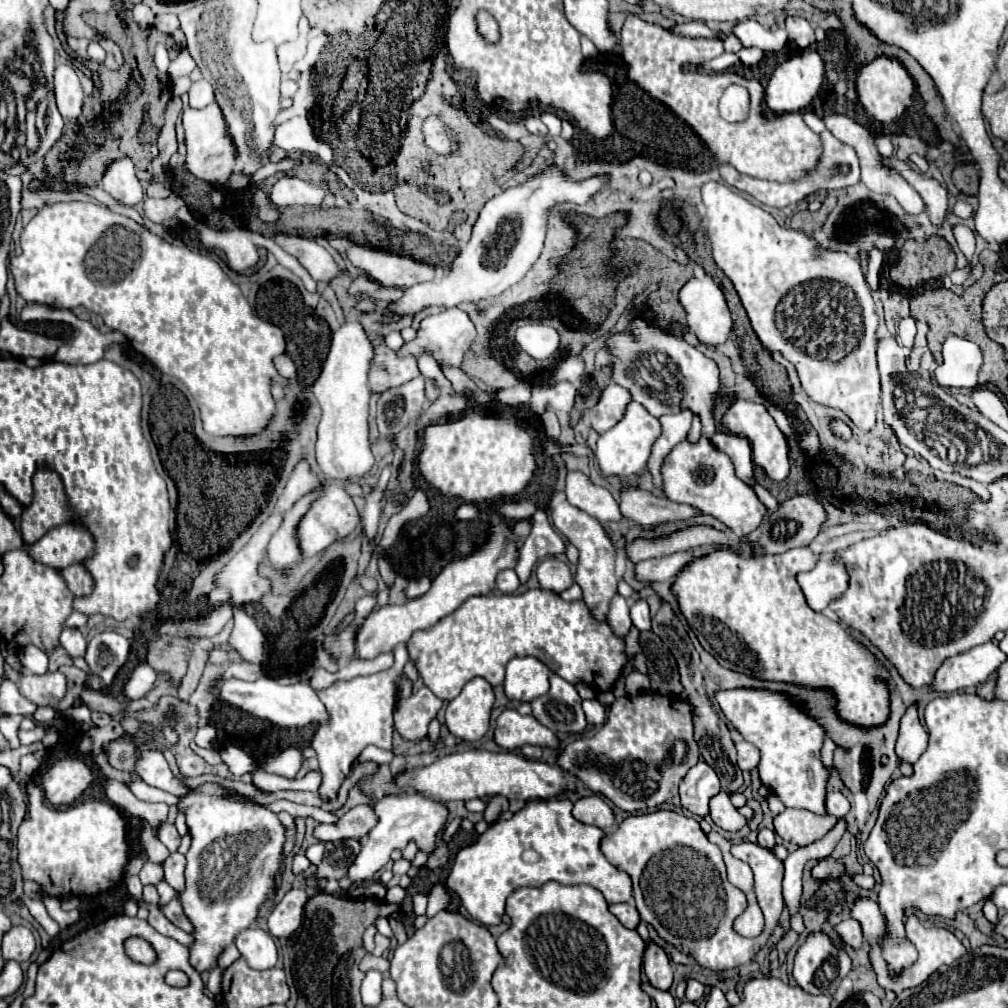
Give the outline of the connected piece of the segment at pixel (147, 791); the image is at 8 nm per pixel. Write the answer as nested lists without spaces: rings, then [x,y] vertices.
[[[136,778],[132,784],[128,784],[130,790],[144,802],[166,802],[168,806],[178,806],[178,796],[170,794],[170,792],[164,792],[164,790],[158,790],[154,786],[148,786],[142,778]]]

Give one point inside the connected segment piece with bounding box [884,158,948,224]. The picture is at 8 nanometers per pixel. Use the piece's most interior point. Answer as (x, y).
(934, 196)

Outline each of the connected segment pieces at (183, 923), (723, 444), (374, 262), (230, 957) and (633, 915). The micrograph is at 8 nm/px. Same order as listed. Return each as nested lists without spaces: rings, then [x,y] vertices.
[[[174,898],[172,902],[168,902],[164,908],[162,908],[162,912],[166,914],[166,918],[172,922],[172,924],[176,924],[178,928],[182,928],[184,932],[194,932],[194,926],[190,924],[190,920],[186,918],[186,914],[184,914],[184,908],[182,908],[182,902],[178,900],[178,898]]]
[[[718,430],[712,438],[712,444],[720,450],[726,452],[734,464],[736,476],[746,482],[746,484],[754,484],[754,474],[752,474],[752,452],[750,452],[750,442],[742,436],[730,436],[724,430]]]
[[[348,244],[346,254],[356,268],[364,270],[372,280],[384,286],[406,290],[414,284],[434,280],[434,268],[410,256],[396,256],[388,250],[374,250],[358,244]]]
[[[230,944],[220,956],[218,956],[218,960],[216,960],[216,966],[218,968],[222,968],[222,970],[226,970],[234,960],[238,960],[240,958],[240,952],[238,952],[238,948],[234,946],[234,944]]]
[[[612,904],[610,912],[620,920],[622,926],[626,926],[628,930],[636,930],[640,924],[640,916],[638,910],[632,904]]]

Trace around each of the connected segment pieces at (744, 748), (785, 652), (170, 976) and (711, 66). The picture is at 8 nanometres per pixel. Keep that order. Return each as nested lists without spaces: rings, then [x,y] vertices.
[[[744,740],[744,742],[736,744],[736,750],[738,750],[738,766],[740,766],[740,770],[744,770],[744,772],[754,770],[756,764],[758,764],[758,748],[750,746]]]
[[[806,546],[792,548],[790,552],[778,556],[758,556],[750,560],[726,550],[718,550],[706,558],[688,564],[678,574],[672,590],[676,592],[680,610],[698,636],[700,644],[724,668],[760,680],[784,682],[812,690],[830,690],[836,698],[834,710],[840,720],[860,728],[886,724],[886,720],[890,718],[890,680],[886,680],[886,676],[882,674],[884,666],[862,642],[852,638],[840,622],[830,620],[820,612],[814,612],[806,604],[806,598],[796,582],[796,574],[814,568],[816,560],[818,554],[814,554]]]
[[[169,971],[165,976],[165,981],[173,987],[185,987],[189,983],[189,978],[182,971]]]
[[[725,52],[721,56],[713,60],[703,63],[703,67],[708,72],[718,72],[718,71],[726,70],[731,66],[734,66],[739,63],[741,63],[741,61],[735,53]]]

